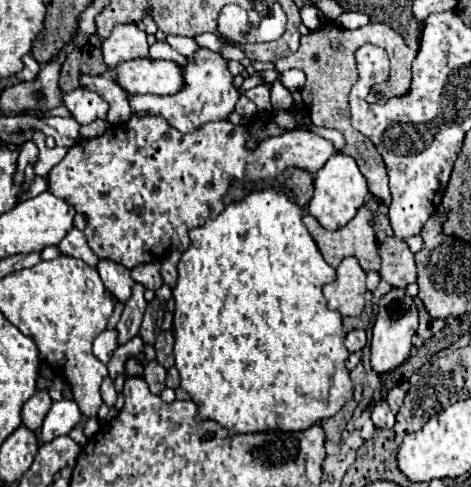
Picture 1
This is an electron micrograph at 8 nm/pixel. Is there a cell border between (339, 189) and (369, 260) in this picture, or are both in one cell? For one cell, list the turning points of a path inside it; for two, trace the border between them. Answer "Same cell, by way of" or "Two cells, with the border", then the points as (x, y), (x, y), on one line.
Two cells, with the border (307, 213), (314, 216), (326, 230), (339, 230), (356, 216), (360, 208), (364, 206), (365, 199), (369, 195)

